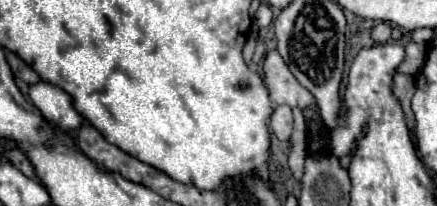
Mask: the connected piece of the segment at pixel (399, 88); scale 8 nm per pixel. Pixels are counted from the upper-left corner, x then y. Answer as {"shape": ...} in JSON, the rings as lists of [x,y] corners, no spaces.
{"shape":[[[396,74],[394,76],[394,94],[404,108],[404,114],[406,114],[410,132],[412,132],[412,140],[414,140],[414,112],[410,108],[410,100],[412,100],[414,90],[416,90],[416,82],[412,76],[408,76],[408,74]]]}

